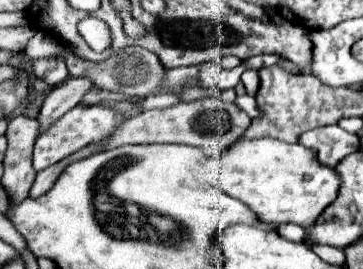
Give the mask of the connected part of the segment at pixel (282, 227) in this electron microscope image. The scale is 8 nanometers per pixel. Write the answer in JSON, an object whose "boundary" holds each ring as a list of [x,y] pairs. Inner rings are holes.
{"boundary":[[[281,223],[277,226],[278,234],[294,242],[306,242],[305,231],[294,223]]]}

